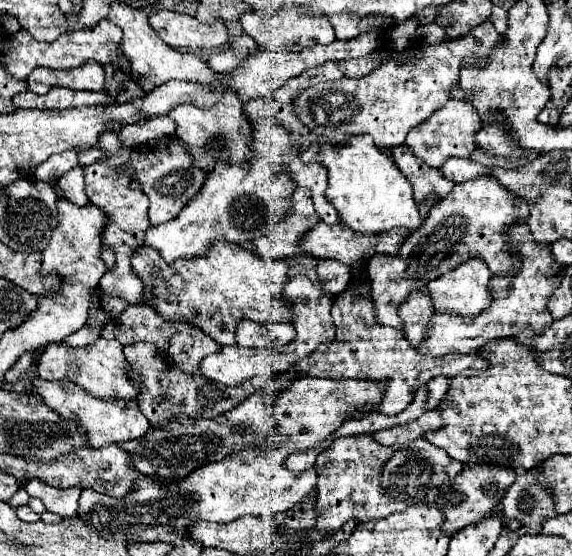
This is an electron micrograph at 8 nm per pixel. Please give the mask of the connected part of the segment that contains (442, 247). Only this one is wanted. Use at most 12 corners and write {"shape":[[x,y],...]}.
{"shape":[[493,177],[455,185],[397,255],[367,275],[381,325],[399,305],[479,257],[519,259],[505,229],[527,205]]}

